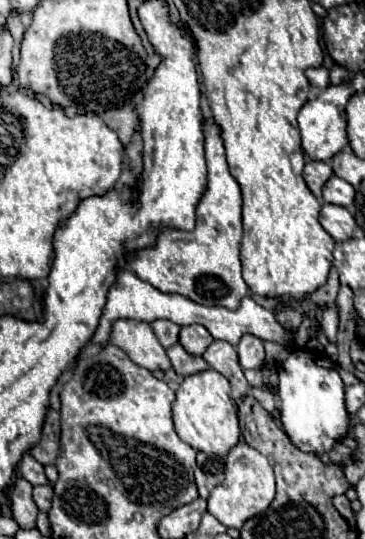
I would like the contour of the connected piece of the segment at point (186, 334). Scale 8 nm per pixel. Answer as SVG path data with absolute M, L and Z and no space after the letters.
M189 324L181 328L179 334L179 344L189 352L189 354L203 354L205 348L213 342L213 336L201 326L201 324Z

